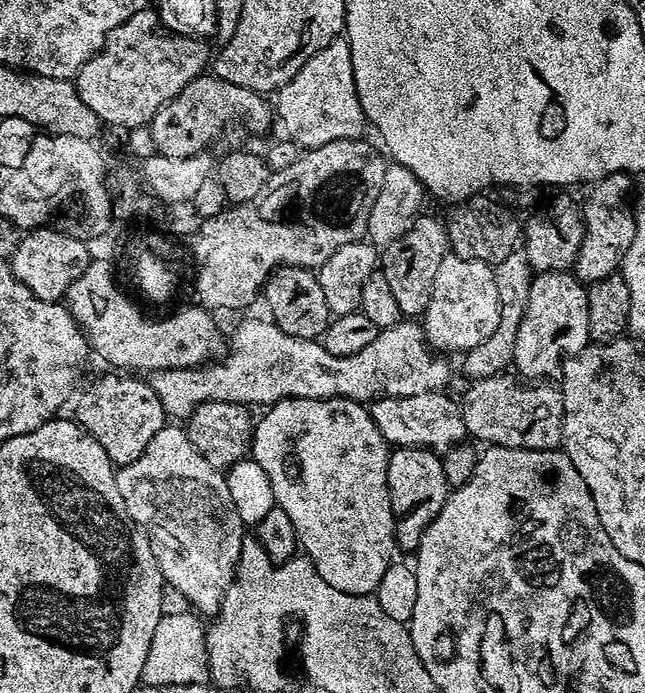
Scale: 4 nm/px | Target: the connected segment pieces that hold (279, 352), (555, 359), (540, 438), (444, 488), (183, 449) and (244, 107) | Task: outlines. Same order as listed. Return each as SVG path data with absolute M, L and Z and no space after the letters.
M244 320L233 330L232 341L228 344L228 353L225 354L224 360L218 361L217 364L208 362L203 366L190 368L161 368L151 373L150 383L154 394L158 396L159 404L164 407L165 417L168 418L186 418L197 405L205 404L207 400L234 402L245 406L271 406L277 400L283 400L285 396L343 396L346 400L371 402L382 396L409 396L443 389L443 384L448 380L448 364L444 361L447 359L429 349L419 323L412 324L409 328L406 324L401 322L393 328L381 328L370 346L362 346L362 350L349 356L335 356L326 351L323 343L288 336L271 322L263 324L260 320Z
M553 270L533 275L532 284L523 297L524 313L521 314L520 321L515 321L511 350L511 363L516 366L515 371L521 377L548 378L551 377L548 376L551 372L559 373L562 368L562 357L565 355L564 347L568 344L568 327L571 326L576 312L587 313L588 297L585 285L577 280L575 275L568 273L567 276L560 271Z
M506 375L473 379L468 384L470 386L464 392L464 400L459 401L465 433L484 446L559 449L564 434L564 403L559 387L555 383L548 384L552 382L536 382L531 388L528 385L531 383L524 382L524 385L520 385L521 381L515 375Z
M393 447L388 453L386 486L394 517L394 544L408 554L415 553L426 526L448 498L450 485L442 474L440 456L430 448Z
M165 426L137 460L117 471L116 481L128 518L147 538L165 585L185 596L197 613L215 616L240 558L239 547L232 545L234 511L225 473L194 450L183 427Z
M201 74L161 106L150 121L153 149L166 158L184 159L207 153L208 147L231 124L245 124L252 132L264 132L274 124L274 108L261 93L234 86L211 74Z

